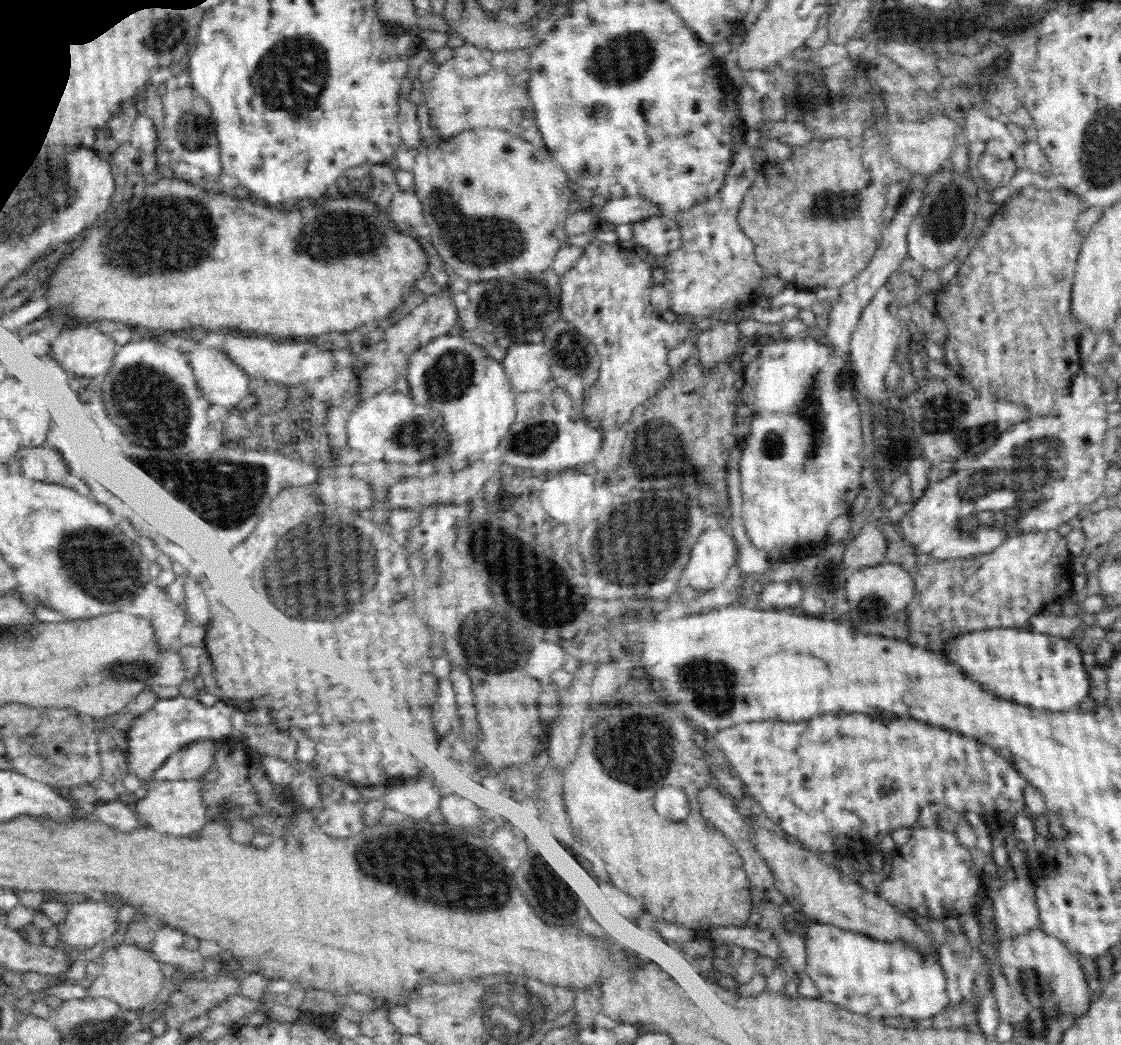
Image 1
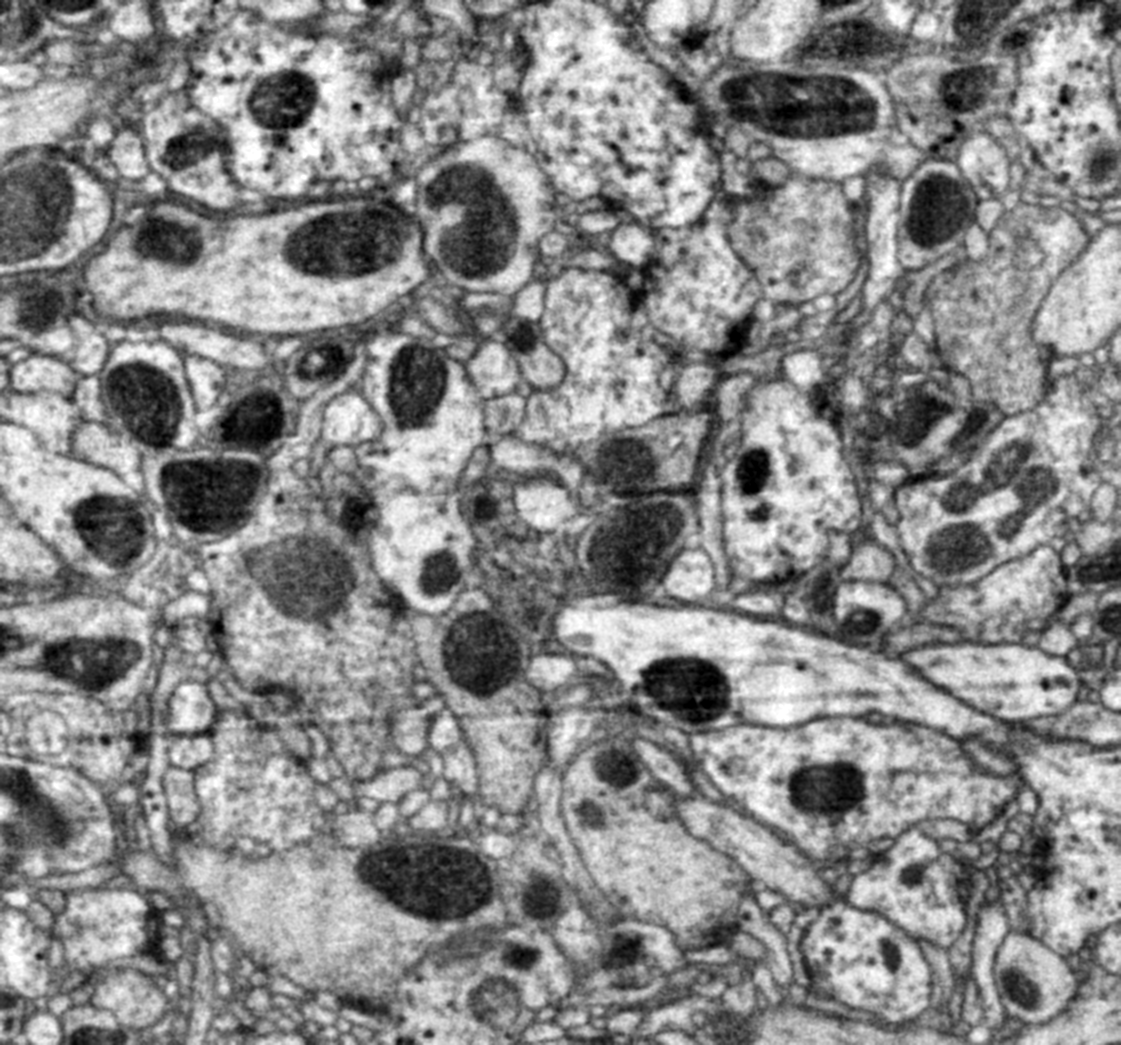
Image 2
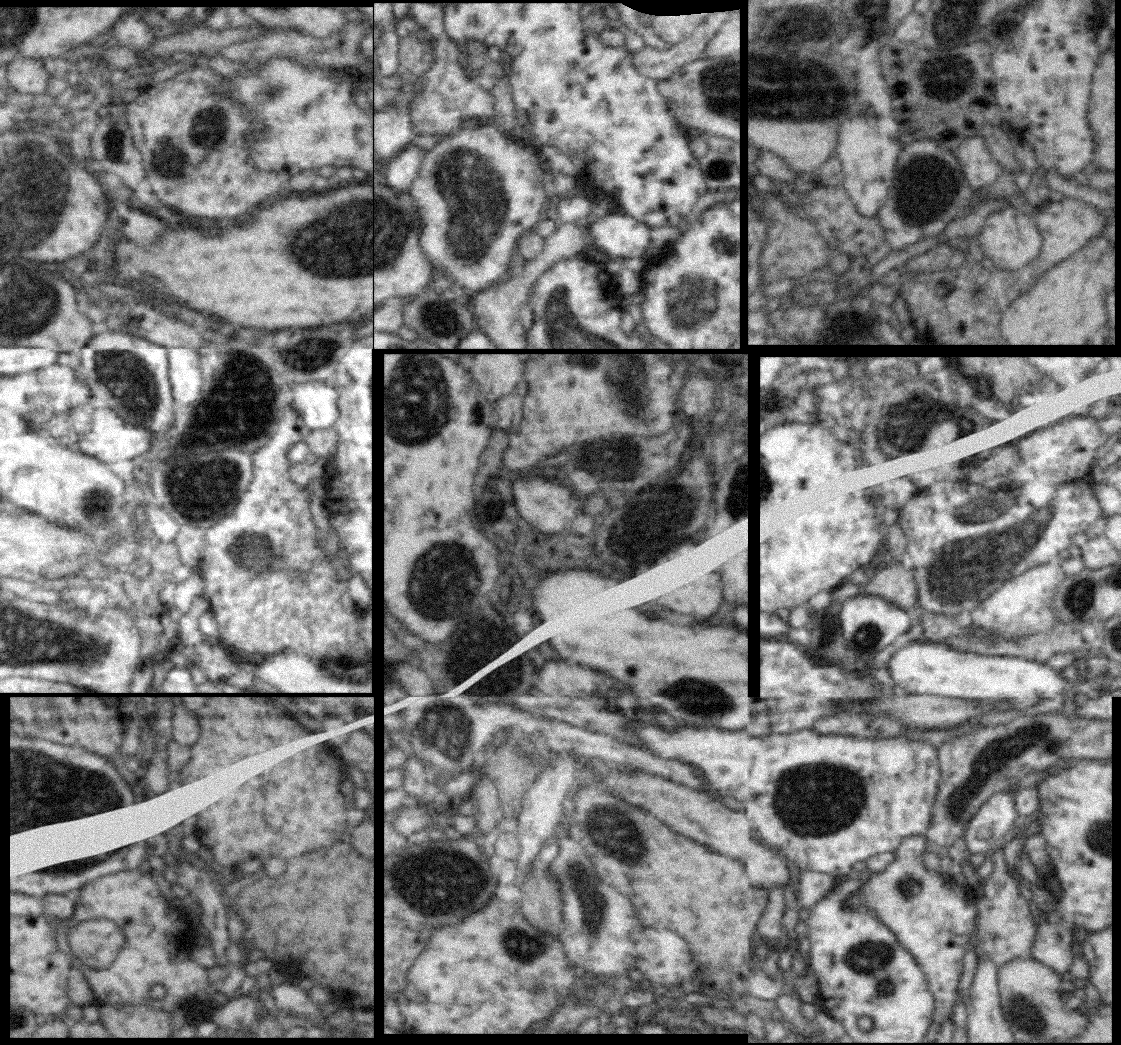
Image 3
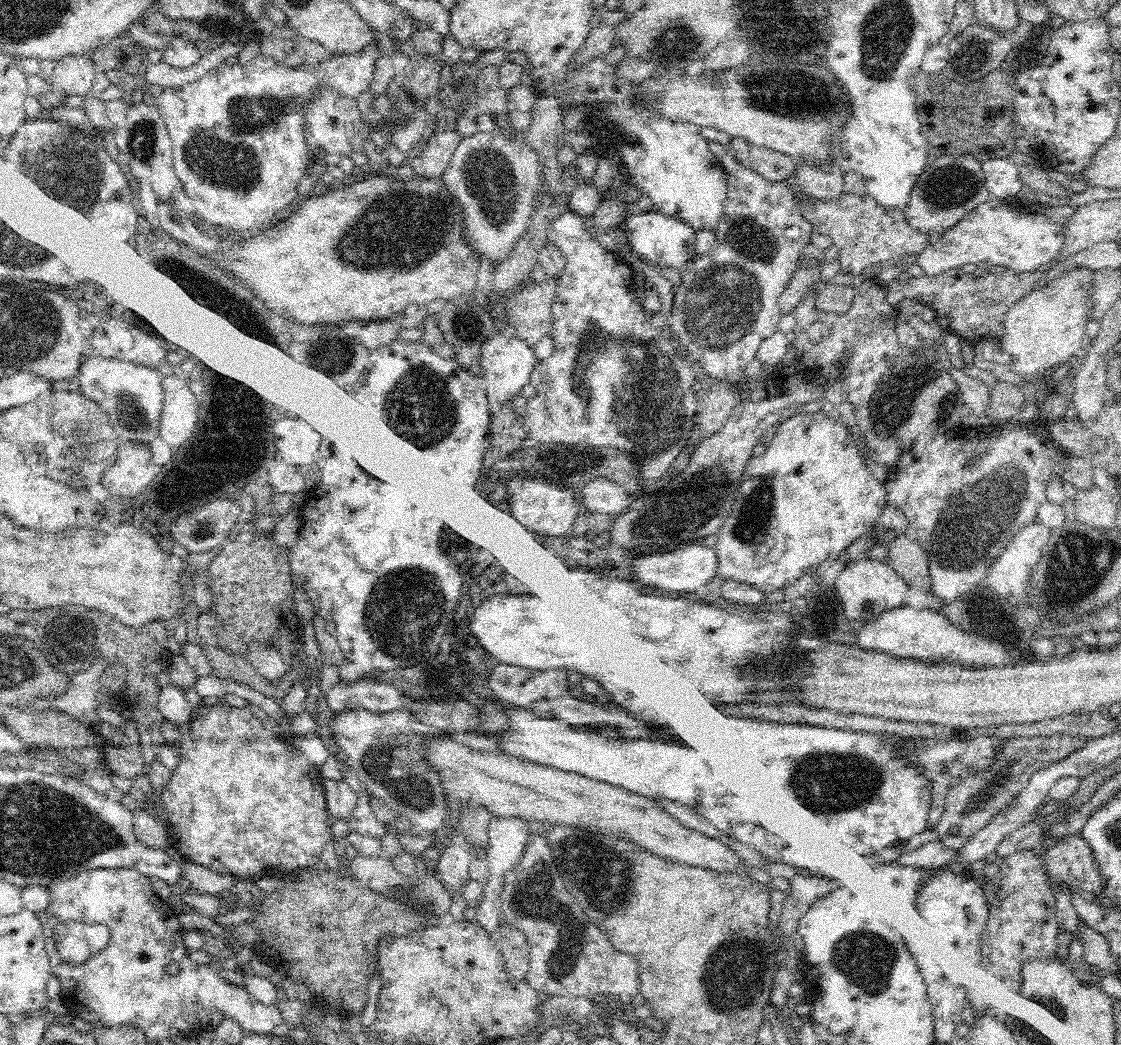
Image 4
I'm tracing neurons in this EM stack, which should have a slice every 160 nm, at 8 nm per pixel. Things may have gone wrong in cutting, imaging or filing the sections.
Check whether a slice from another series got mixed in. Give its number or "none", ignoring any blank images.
none

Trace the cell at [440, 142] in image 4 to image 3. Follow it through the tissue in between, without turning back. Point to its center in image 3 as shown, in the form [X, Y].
[400, 174]

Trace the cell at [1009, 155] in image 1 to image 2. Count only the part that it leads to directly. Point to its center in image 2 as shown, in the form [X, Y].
[986, 165]

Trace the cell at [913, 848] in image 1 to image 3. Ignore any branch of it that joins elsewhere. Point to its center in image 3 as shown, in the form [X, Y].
[916, 904]

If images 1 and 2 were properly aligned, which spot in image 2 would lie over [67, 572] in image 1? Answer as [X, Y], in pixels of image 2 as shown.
[90, 545]

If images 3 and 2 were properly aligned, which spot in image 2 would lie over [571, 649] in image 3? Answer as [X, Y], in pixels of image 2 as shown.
[557, 636]

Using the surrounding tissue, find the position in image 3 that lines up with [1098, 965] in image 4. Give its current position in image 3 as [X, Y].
[1085, 982]

